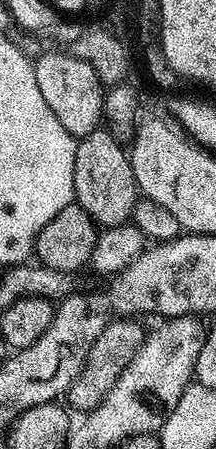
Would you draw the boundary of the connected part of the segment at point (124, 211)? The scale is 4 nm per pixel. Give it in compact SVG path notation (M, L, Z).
M104 128L84 134L78 141L73 196L76 205L84 208L98 227L124 226L133 217L139 191L129 156L130 151Z

